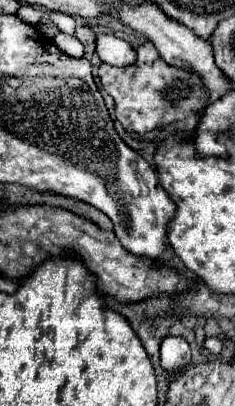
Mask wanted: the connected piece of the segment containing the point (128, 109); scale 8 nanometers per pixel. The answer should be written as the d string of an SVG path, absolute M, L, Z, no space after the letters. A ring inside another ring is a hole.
M145 43L137 47L137 61L129 67L113 67L107 63L99 65L99 79L105 91L115 99L115 115L127 131L147 133L157 127L165 127L177 121L183 121L191 111L201 109L205 103L205 87L197 75L185 69L177 69L159 59L153 43ZM193 79L193 91L191 91Z

